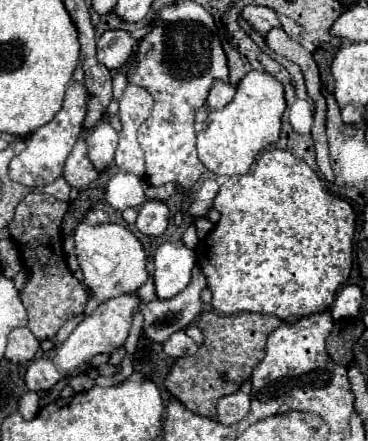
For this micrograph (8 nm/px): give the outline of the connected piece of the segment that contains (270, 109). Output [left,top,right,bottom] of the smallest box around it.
[196,71,284,175]

